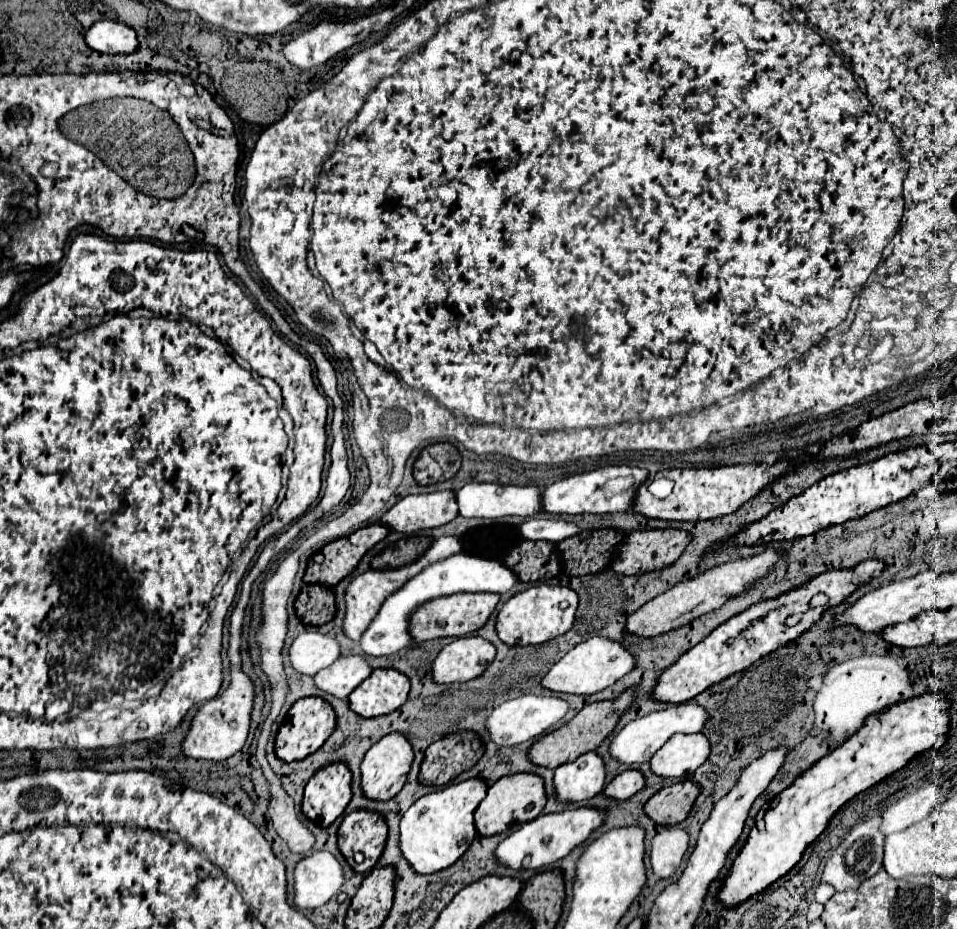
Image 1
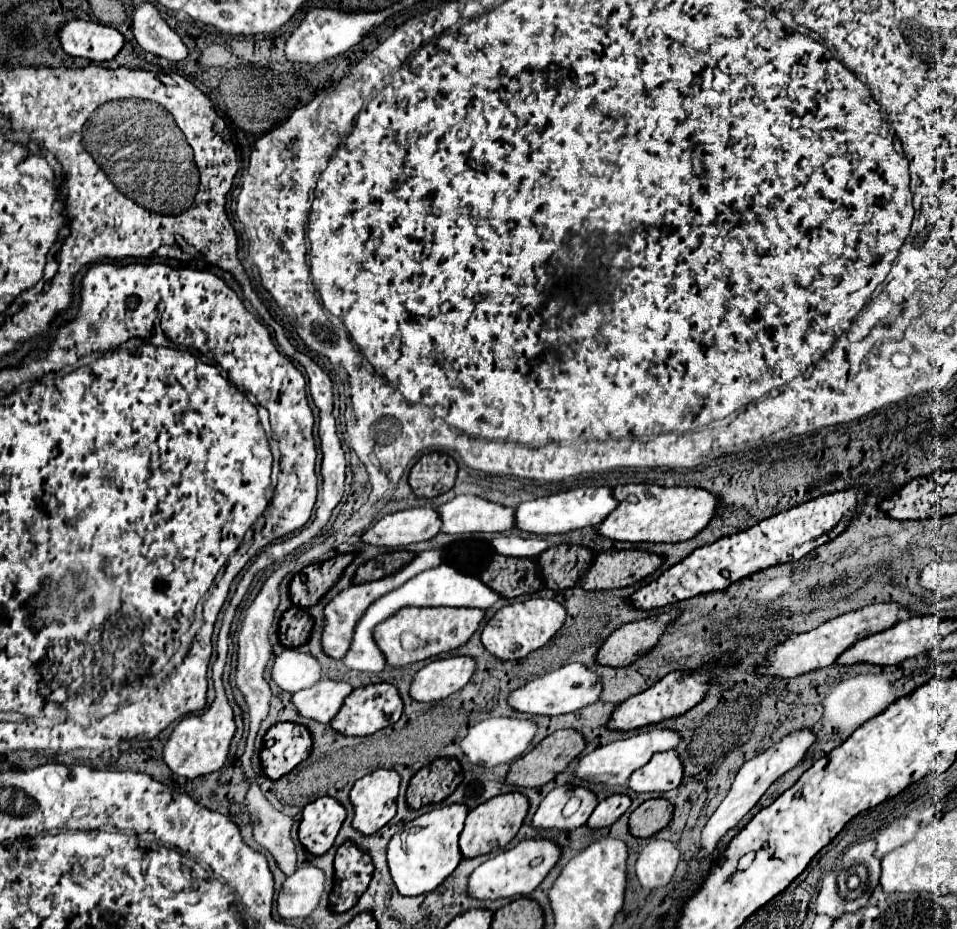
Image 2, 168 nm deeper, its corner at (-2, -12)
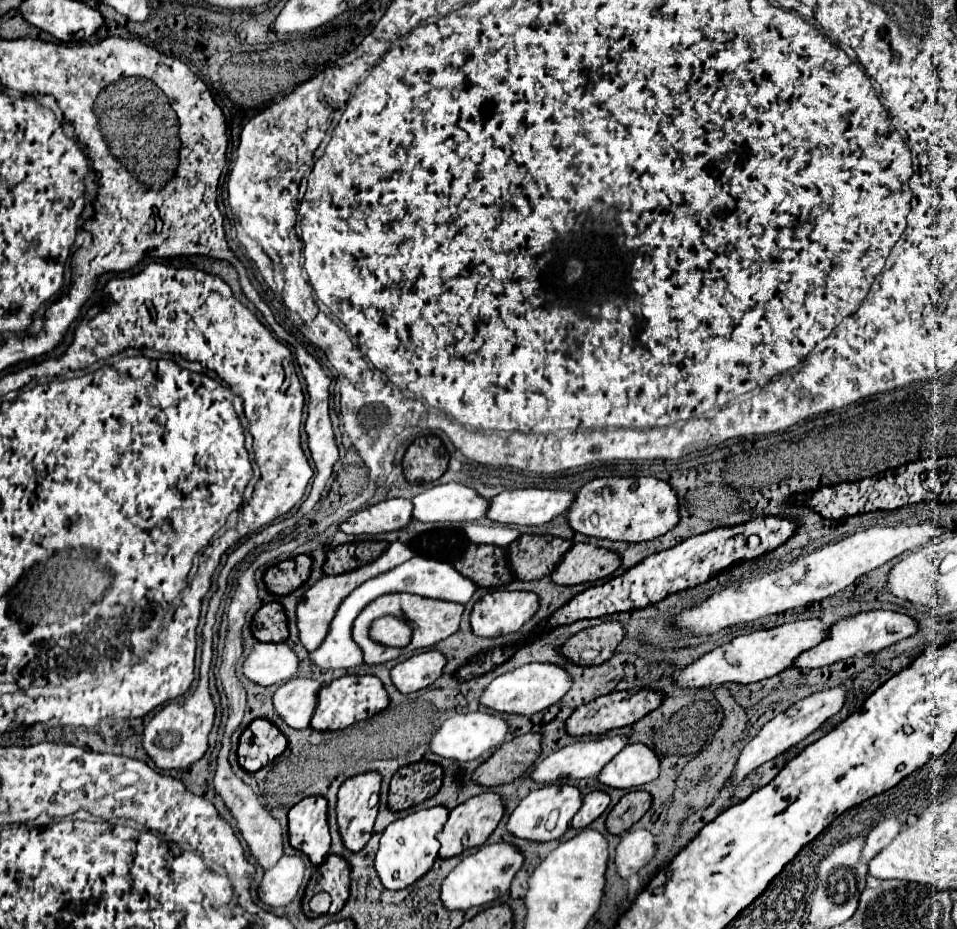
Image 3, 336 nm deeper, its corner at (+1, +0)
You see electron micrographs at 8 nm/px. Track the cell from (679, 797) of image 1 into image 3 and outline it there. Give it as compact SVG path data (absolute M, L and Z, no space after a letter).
M630 791L626 793L618 805L608 815L608 829L614 835L626 833L652 805L652 795L648 791Z

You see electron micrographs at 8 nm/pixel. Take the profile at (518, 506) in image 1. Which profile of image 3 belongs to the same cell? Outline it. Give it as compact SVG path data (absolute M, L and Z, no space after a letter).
M446 483L436 485L412 499L414 503L414 517L420 521L476 521L486 517L486 511L490 509L490 501L478 495L474 489L462 485L462 483Z

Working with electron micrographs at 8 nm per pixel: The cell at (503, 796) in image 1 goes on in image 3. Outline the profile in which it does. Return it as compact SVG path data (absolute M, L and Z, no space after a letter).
M486 791L476 797L470 797L466 803L462 803L450 811L448 823L444 825L444 831L440 835L440 845L442 845L440 857L454 857L454 855L460 855L468 847L484 845L486 839L492 835L492 831L498 827L502 817L504 817L504 803L498 793Z

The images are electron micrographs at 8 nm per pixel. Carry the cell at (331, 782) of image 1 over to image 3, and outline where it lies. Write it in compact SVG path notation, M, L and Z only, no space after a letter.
M312 795L296 803L288 813L290 845L304 851L314 865L320 865L330 853L328 801L322 795Z

